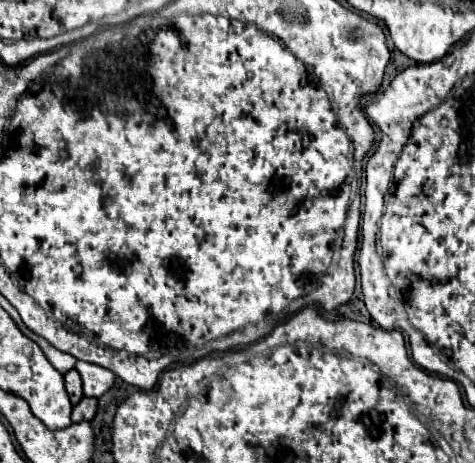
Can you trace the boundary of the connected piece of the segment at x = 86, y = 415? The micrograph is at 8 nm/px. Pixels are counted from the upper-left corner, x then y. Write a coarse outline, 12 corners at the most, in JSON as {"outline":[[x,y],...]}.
{"outline":[[82,398],[72,410],[72,422],[92,420],[96,398]]}

